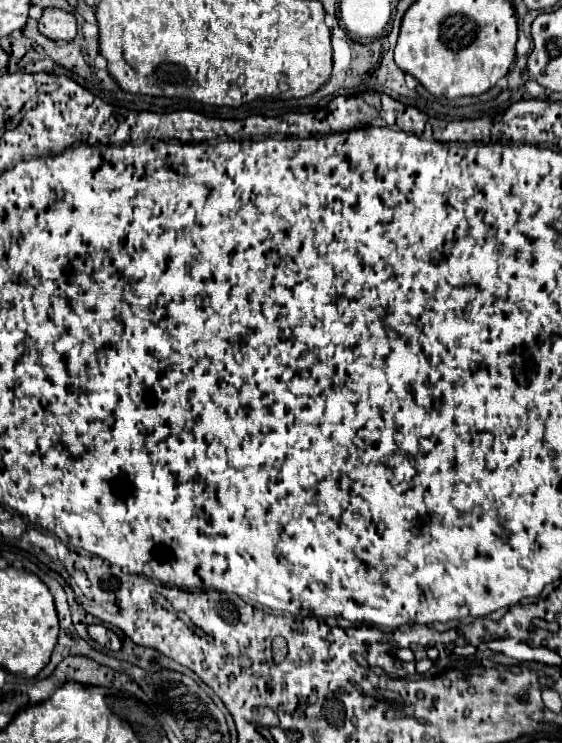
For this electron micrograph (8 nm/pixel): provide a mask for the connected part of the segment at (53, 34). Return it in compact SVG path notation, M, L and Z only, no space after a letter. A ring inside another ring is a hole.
M46 8L38 22L38 30L54 42L70 42L78 34L74 14L60 8Z

